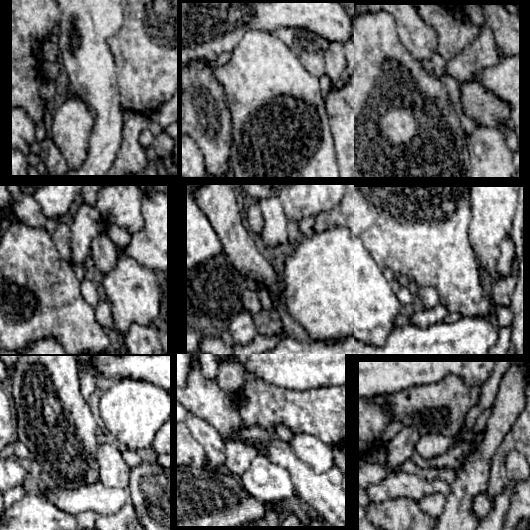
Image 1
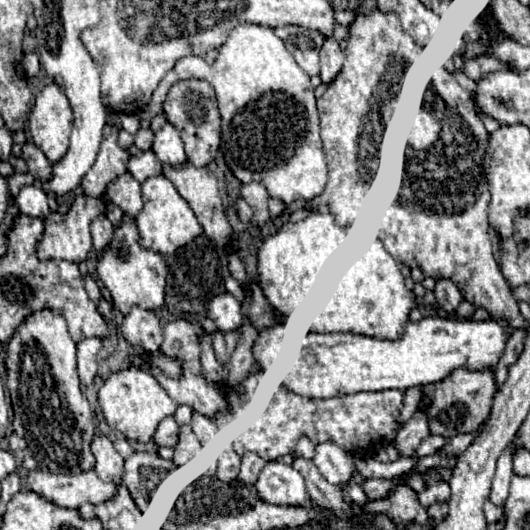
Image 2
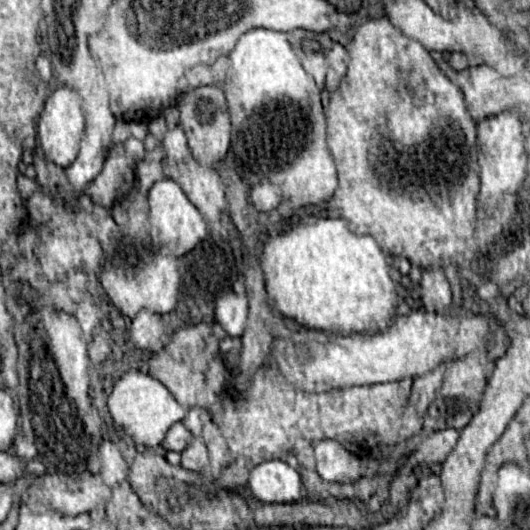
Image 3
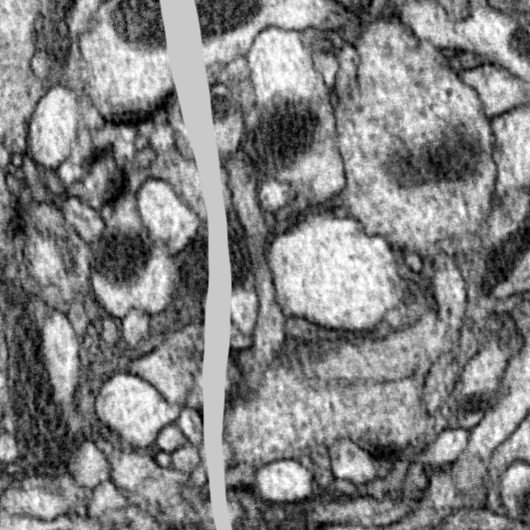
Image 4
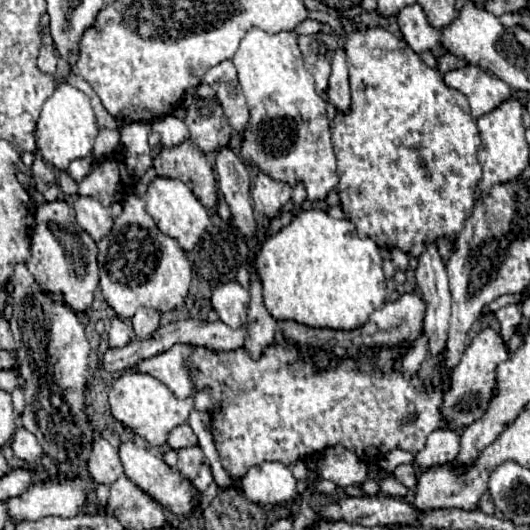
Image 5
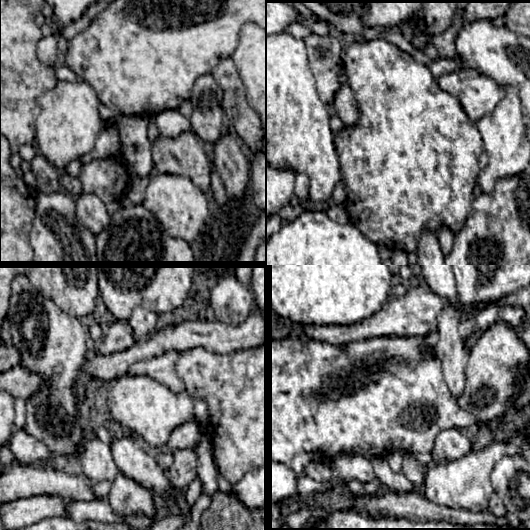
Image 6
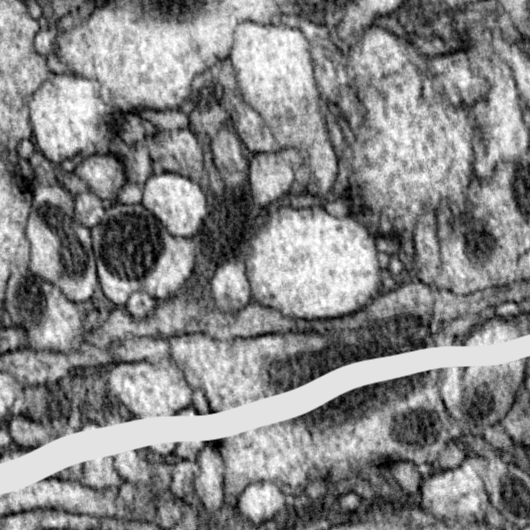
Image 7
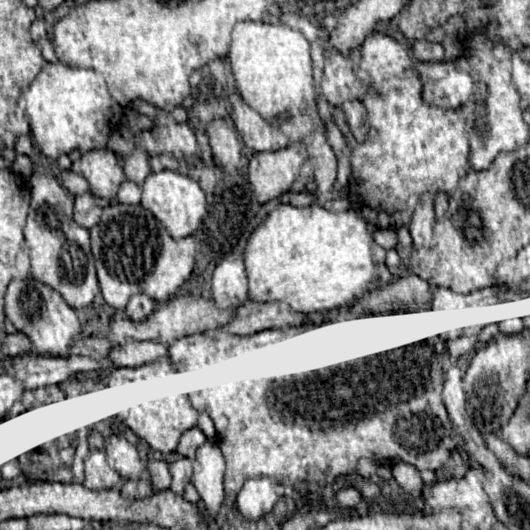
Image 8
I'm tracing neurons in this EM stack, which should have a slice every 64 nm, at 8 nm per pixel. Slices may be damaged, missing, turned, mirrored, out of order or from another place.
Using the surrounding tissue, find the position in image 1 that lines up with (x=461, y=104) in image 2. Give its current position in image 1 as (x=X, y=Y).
(x=439, y=101)

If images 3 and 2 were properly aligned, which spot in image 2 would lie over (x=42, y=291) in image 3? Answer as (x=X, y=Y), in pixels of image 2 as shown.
(x=33, y=286)

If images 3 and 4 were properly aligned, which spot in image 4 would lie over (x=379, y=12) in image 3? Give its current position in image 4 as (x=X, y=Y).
(x=389, y=11)

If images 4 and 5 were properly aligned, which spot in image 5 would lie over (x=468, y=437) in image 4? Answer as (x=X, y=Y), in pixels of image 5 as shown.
(x=458, y=438)

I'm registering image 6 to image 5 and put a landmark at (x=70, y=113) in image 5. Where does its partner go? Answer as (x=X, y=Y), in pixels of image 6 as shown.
(x=70, y=109)

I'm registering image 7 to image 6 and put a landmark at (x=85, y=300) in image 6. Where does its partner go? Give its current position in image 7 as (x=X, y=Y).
(x=83, y=285)

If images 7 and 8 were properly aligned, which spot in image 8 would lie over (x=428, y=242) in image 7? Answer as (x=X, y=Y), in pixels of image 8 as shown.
(x=426, y=236)

